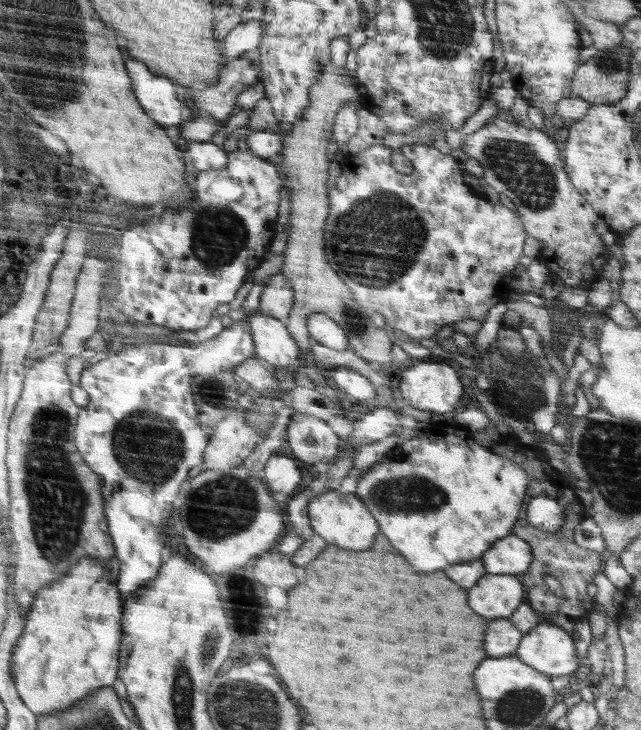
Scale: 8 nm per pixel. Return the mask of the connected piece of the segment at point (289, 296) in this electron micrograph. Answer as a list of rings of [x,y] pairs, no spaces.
[[[276,273],[270,276],[260,296],[258,312],[286,322],[293,310],[293,304],[294,288],[286,275]]]

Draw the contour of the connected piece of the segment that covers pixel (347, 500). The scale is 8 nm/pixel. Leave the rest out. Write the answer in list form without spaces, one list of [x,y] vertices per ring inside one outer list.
[[[332,489],[310,500],[307,509],[314,533],[322,535],[322,539],[328,544],[336,544],[340,548],[368,550],[374,544],[374,536],[378,536],[381,532],[378,522],[356,493]]]

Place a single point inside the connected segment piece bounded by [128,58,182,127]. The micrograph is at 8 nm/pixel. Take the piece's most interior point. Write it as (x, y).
(160, 94)

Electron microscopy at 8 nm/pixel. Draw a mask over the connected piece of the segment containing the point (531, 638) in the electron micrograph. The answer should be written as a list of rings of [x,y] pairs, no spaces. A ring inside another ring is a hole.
[[[548,620],[529,630],[513,654],[548,676],[572,677],[580,664],[572,636]]]

